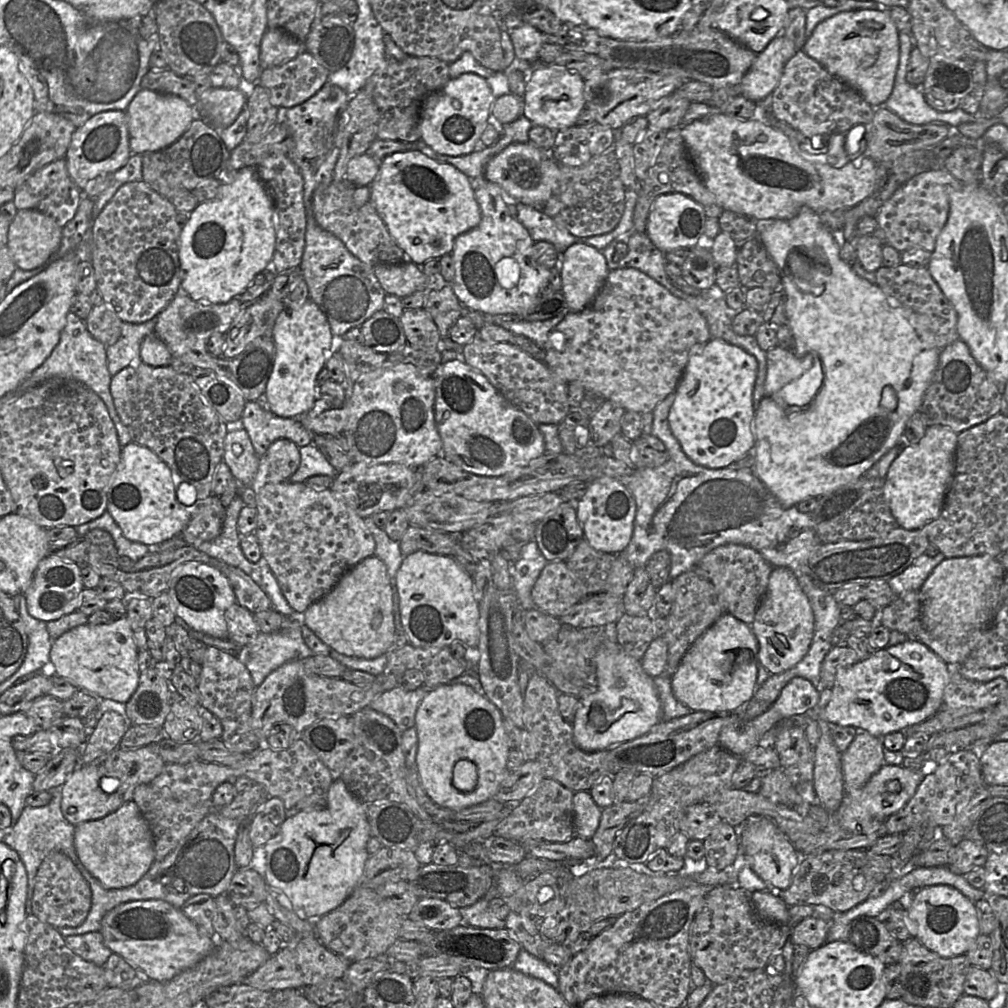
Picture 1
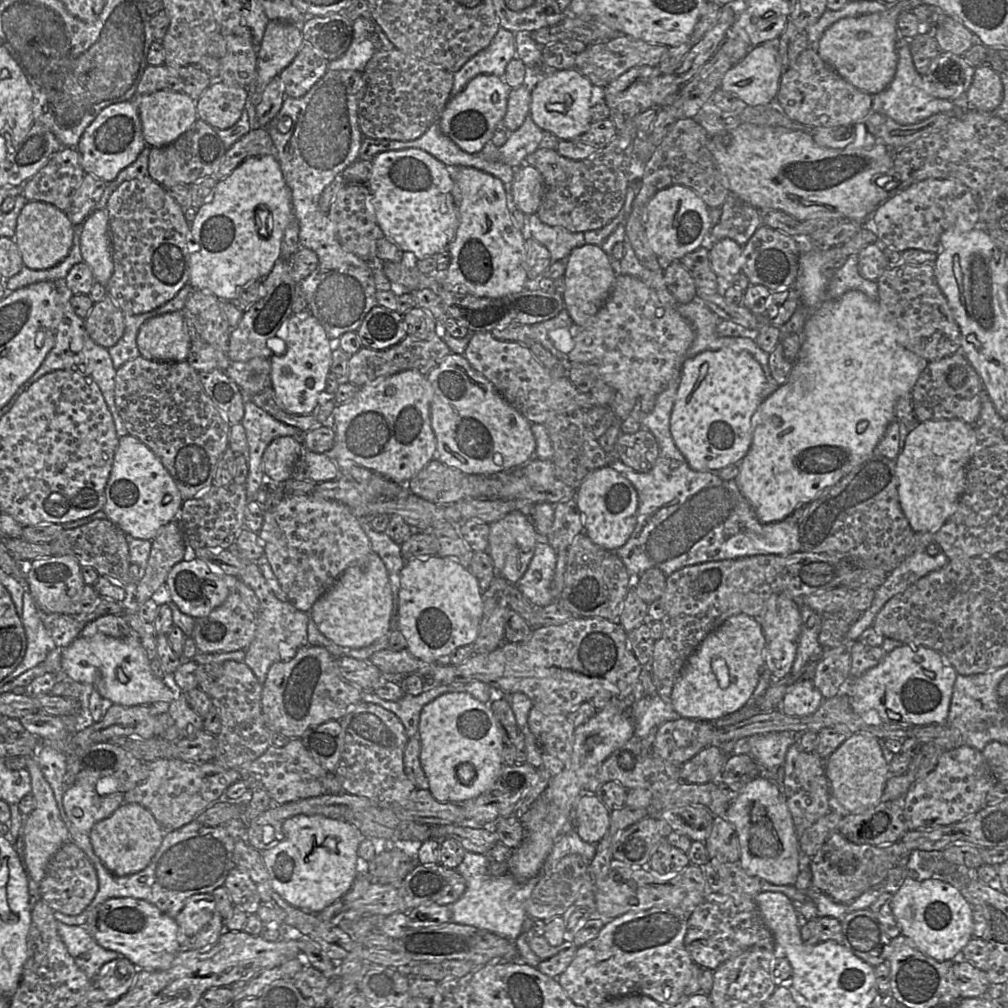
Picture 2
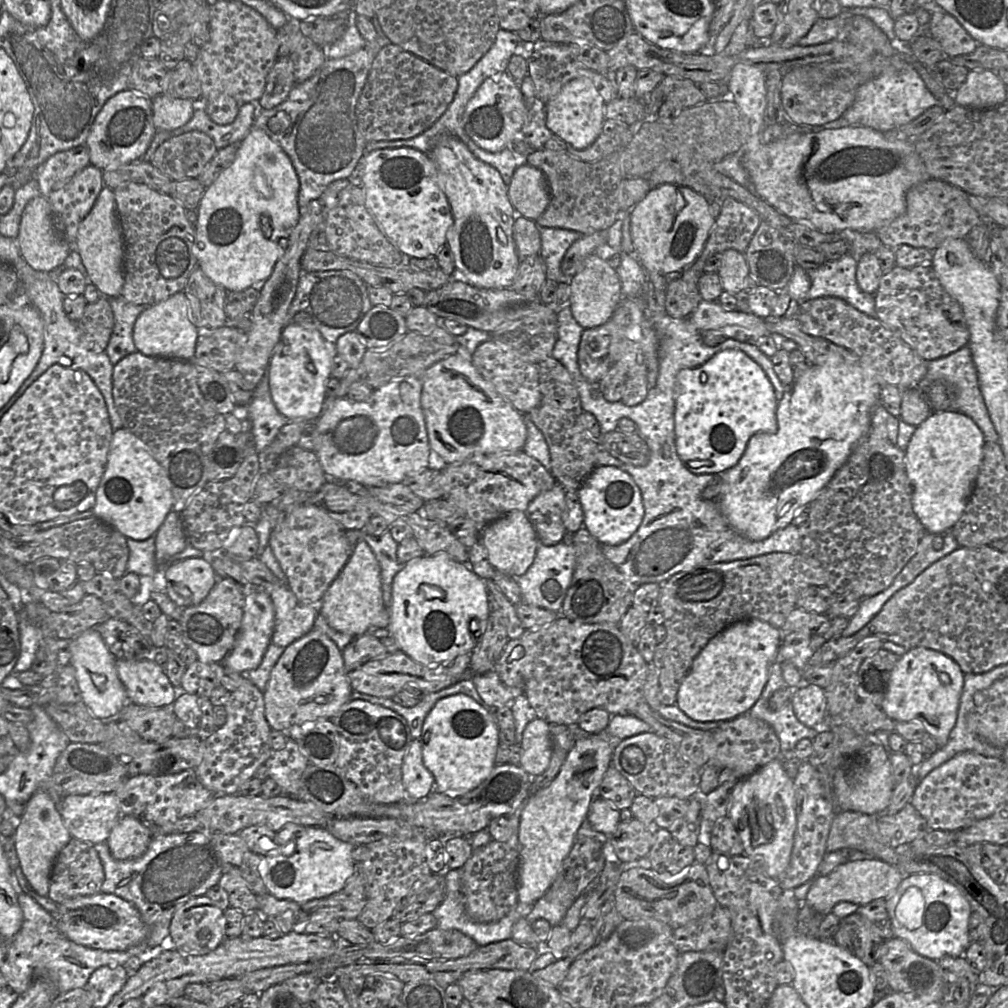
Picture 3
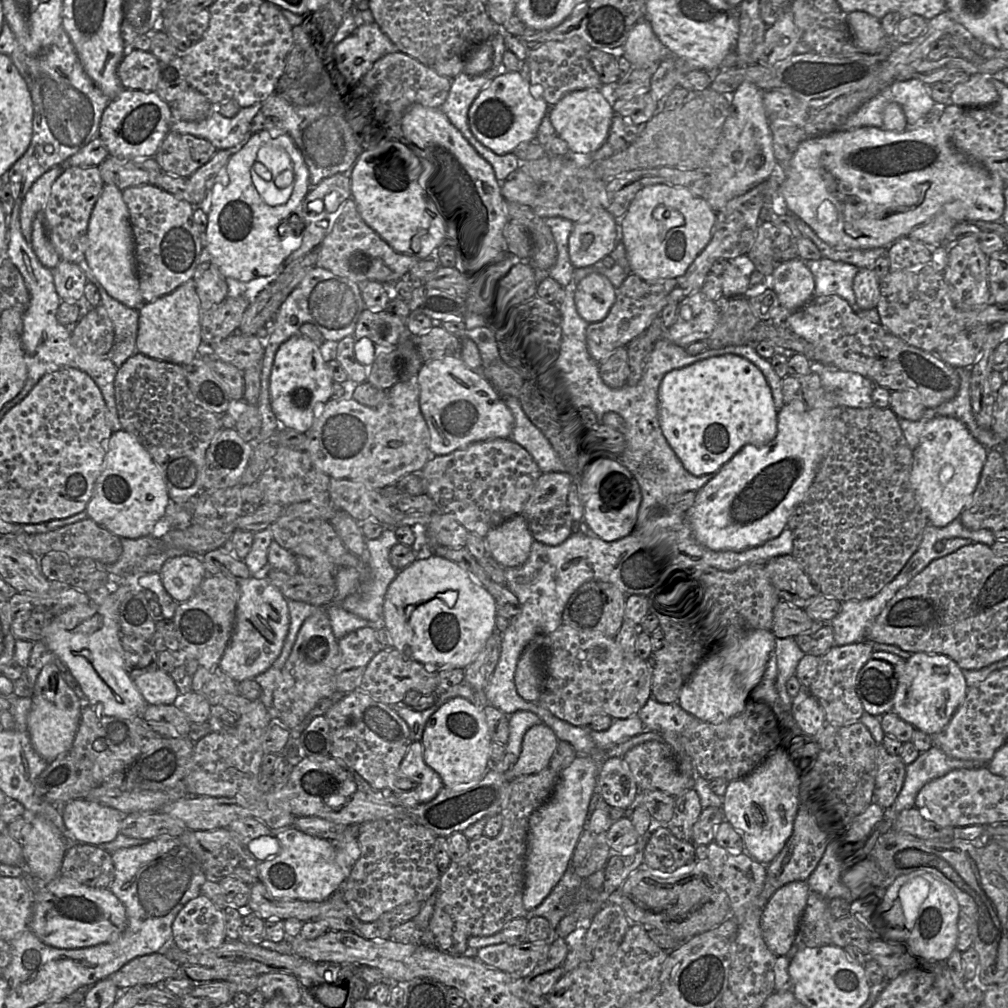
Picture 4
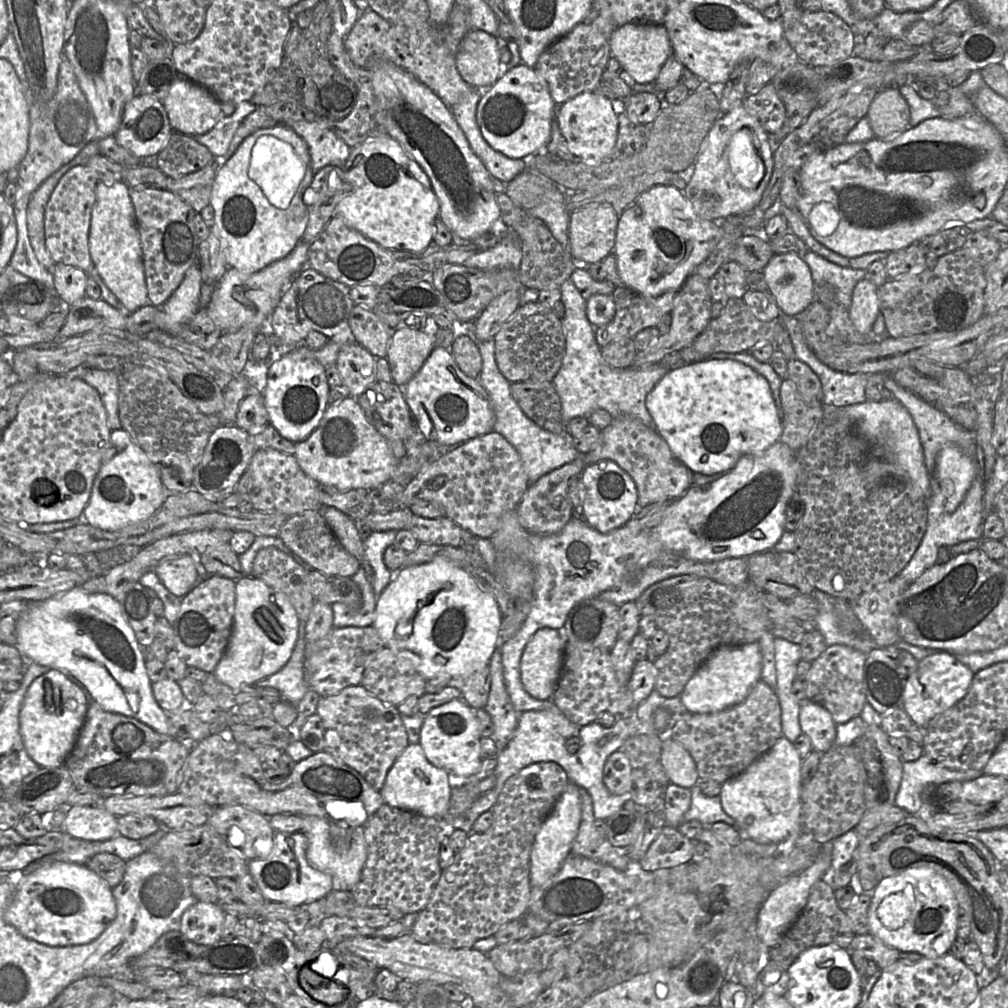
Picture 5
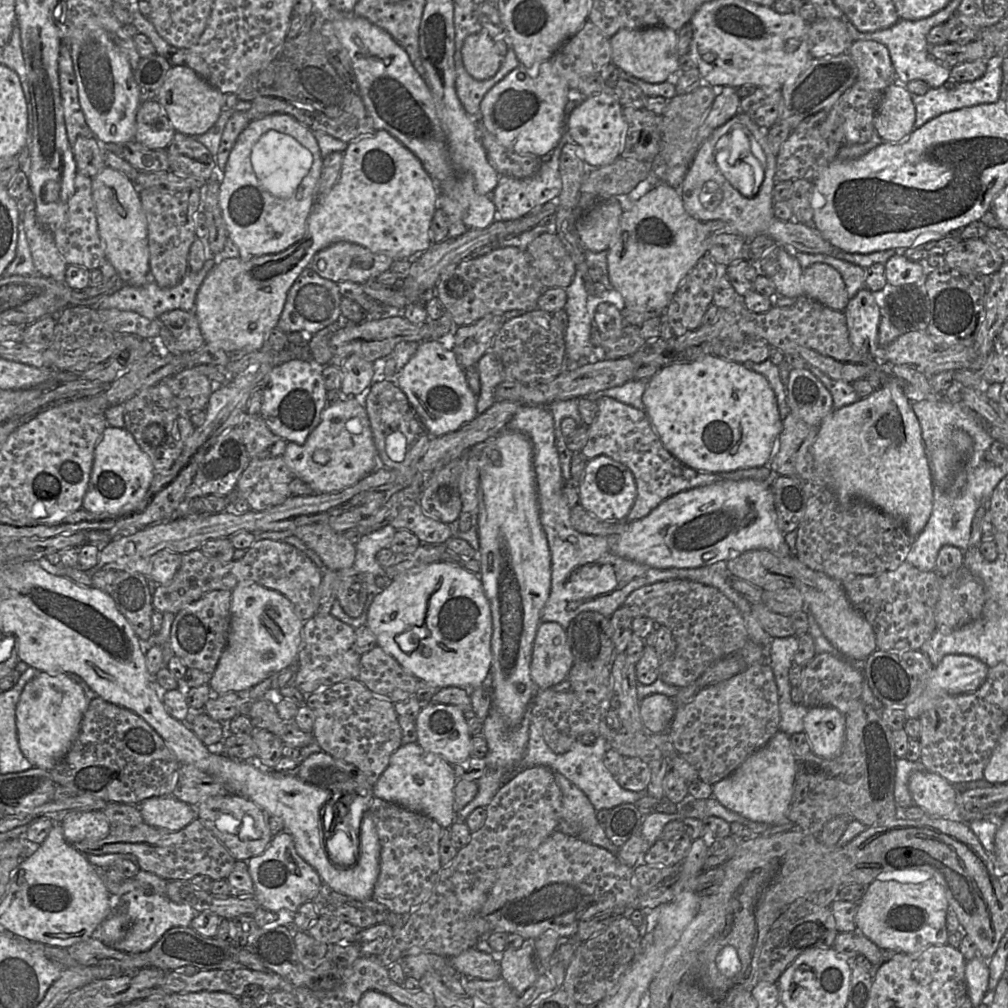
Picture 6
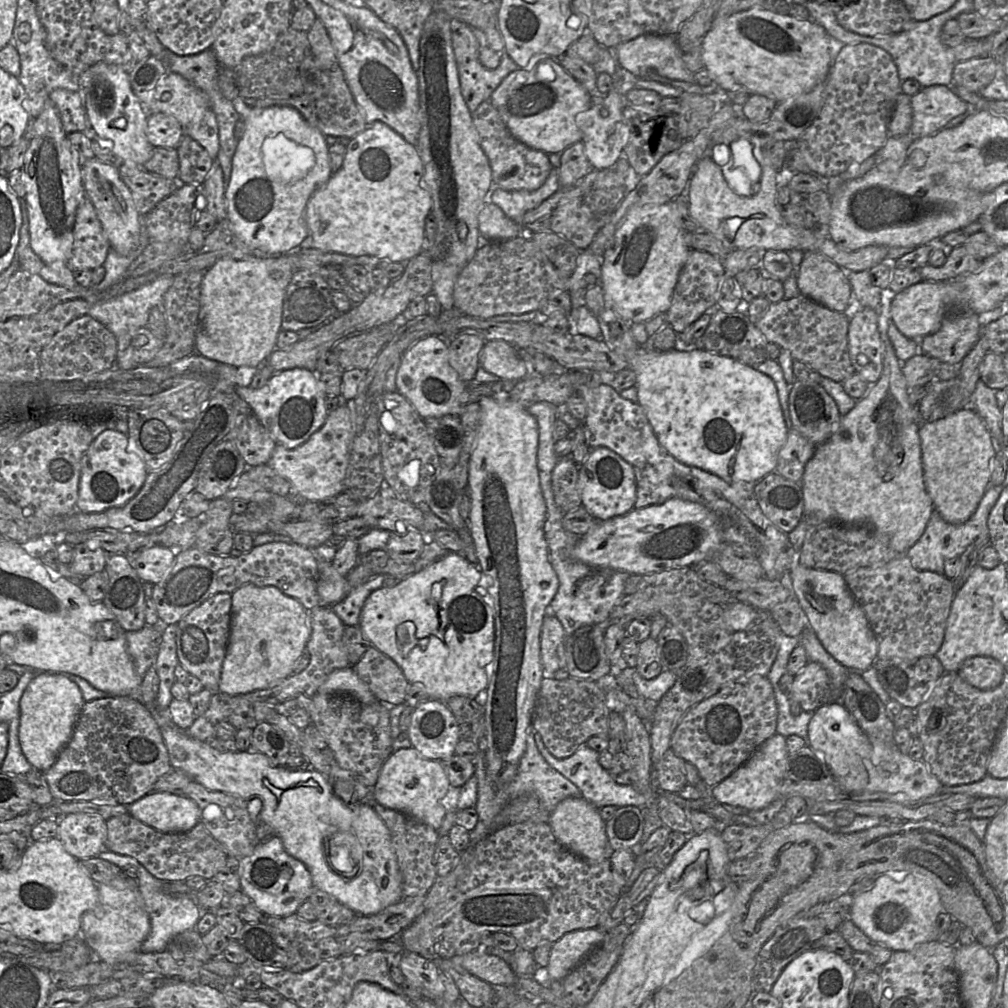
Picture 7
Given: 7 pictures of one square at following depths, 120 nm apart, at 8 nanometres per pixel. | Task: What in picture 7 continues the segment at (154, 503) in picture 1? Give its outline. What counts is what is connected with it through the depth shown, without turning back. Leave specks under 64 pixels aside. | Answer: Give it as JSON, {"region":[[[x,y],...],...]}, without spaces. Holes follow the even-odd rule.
{"region":[[[112,428],[102,430],[81,459],[81,475],[76,509],[85,513],[103,512],[125,505],[142,488],[149,471],[134,451],[129,436]]]}

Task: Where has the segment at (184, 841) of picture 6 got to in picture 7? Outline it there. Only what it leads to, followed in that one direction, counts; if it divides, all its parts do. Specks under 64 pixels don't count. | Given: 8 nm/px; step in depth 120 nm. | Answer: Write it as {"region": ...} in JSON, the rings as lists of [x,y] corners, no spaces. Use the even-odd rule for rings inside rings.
{"region":[[[128,813],[112,817],[106,823],[105,850],[135,858],[148,872],[163,882],[185,881],[193,876],[211,880],[223,869],[228,858],[221,844],[201,821],[184,833],[162,833]]]}

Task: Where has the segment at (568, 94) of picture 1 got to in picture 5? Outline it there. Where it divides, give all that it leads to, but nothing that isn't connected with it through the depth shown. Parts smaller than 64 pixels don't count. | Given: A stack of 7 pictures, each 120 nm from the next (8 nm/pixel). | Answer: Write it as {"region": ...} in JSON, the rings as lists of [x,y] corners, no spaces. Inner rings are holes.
{"region":[[[583,92],[562,103],[558,124],[568,147],[578,160],[597,166],[609,158],[617,141],[619,107],[609,98],[596,93]]]}

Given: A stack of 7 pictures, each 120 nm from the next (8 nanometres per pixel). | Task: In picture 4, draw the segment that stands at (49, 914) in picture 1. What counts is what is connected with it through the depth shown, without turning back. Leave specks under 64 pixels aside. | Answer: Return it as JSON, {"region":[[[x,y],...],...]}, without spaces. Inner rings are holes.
{"region":[[[71,845],[65,851],[59,875],[94,888],[109,888],[115,875],[112,854],[99,846]]]}

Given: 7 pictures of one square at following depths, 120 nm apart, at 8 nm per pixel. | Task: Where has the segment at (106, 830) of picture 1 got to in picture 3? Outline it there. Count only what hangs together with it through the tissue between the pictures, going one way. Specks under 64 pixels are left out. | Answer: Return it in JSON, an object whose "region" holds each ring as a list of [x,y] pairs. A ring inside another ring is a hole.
{"region":[[[122,815],[106,843],[115,859],[134,859],[145,853],[153,836],[150,825],[133,816]]]}

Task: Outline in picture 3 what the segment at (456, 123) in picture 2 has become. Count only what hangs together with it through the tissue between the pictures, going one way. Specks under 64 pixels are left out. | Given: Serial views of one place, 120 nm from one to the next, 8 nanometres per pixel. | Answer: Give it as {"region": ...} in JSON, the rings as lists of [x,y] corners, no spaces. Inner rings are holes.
{"region":[[[504,71],[486,78],[479,86],[466,106],[463,127],[466,134],[480,148],[489,152],[499,152],[521,131],[528,112],[520,83],[508,71]]]}

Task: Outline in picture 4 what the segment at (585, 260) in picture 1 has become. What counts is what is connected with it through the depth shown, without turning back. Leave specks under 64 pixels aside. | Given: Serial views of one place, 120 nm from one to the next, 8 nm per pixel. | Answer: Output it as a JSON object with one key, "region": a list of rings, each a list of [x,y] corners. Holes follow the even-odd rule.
{"region":[[[599,271],[584,277],[575,292],[575,304],[579,315],[587,323],[603,321],[616,301],[616,288]]]}

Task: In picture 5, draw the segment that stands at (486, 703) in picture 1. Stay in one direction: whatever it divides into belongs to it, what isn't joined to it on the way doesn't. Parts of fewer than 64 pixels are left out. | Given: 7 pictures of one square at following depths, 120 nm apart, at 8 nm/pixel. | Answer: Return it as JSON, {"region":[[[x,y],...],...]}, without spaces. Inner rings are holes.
{"region":[[[458,698],[432,708],[425,715],[420,745],[431,764],[444,769],[452,778],[467,778],[476,774],[481,765],[480,738],[475,709]]]}

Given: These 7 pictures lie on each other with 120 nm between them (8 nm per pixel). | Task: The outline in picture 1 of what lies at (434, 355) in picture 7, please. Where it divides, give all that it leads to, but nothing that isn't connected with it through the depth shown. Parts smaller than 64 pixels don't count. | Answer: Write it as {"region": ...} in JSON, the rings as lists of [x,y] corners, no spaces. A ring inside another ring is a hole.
{"region":[[[455,359],[436,369],[435,422],[442,440],[442,454],[462,470],[478,476],[498,477],[528,465],[545,454],[544,437],[538,425],[507,401],[479,371]]]}

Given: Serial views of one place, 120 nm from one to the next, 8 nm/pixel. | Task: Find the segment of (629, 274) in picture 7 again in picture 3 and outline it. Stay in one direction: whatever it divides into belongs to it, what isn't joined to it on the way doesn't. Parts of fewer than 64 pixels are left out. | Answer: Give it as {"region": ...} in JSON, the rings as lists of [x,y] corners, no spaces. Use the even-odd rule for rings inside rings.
{"region":[[[662,184],[651,189],[630,211],[631,236],[635,256],[646,272],[657,272],[669,278],[679,277],[700,255],[714,226],[715,218],[710,211],[710,202],[693,189],[676,184]]]}

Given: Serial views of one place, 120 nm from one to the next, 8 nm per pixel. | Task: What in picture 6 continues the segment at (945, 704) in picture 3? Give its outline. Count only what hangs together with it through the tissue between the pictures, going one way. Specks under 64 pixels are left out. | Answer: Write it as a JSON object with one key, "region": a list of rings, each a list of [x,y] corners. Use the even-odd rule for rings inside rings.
{"region":[[[946,655],[933,667],[923,692],[905,705],[907,718],[919,718],[942,697],[975,692],[985,681],[989,668],[971,656]]]}

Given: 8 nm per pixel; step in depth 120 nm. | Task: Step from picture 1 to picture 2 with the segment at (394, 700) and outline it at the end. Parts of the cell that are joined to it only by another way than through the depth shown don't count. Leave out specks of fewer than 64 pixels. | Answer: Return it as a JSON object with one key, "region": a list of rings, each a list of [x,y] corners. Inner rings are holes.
{"region":[[[426,685],[419,695],[404,694],[397,701],[381,699],[372,691],[362,691],[362,701],[380,705],[394,713],[402,722],[407,737],[417,736],[422,708],[436,698],[436,695],[450,691],[450,685]]]}

